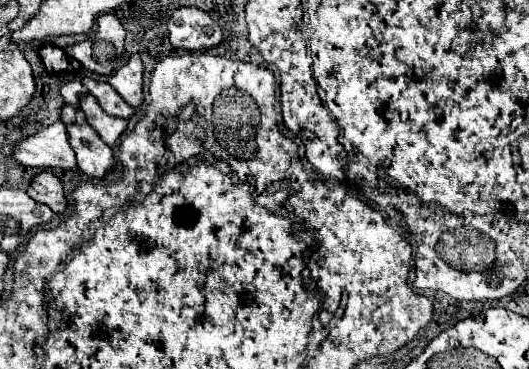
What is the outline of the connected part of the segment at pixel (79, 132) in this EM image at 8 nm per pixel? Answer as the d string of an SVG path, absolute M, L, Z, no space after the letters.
M65 104L59 112L61 116L71 116L67 124L69 142L77 154L77 168L93 178L103 178L115 164L113 150L93 132L93 128L87 124L81 108L75 108L71 104Z

